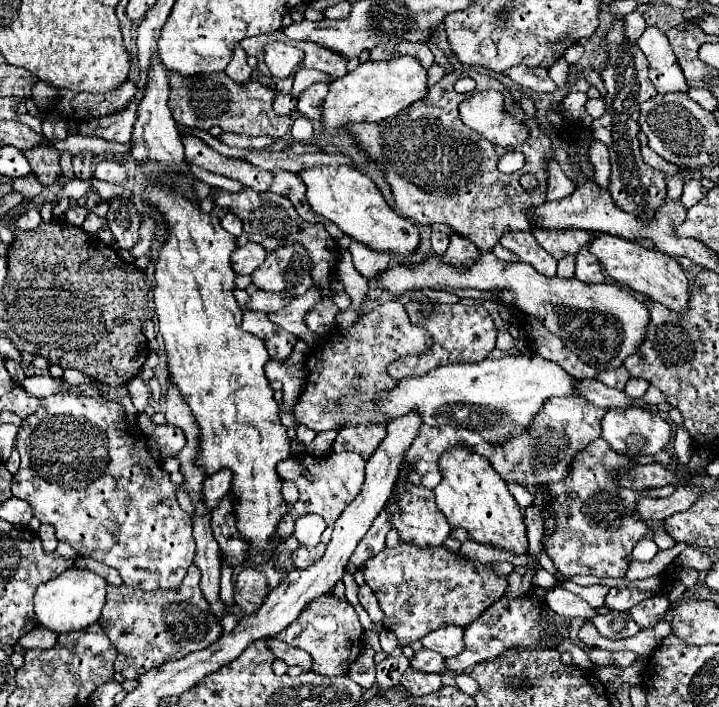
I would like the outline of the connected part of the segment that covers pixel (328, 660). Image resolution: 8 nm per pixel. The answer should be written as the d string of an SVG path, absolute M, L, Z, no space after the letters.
M322 596L310 602L298 620L284 628L276 636L280 642L286 642L294 648L302 648L312 654L314 670L326 676L342 676L348 672L350 664L358 658L364 646L364 628L358 622L358 614L354 612L352 604L346 600L338 600L336 596Z

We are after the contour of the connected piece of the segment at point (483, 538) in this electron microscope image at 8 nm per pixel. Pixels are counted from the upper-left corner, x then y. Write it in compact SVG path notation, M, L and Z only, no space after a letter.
M454 446L440 456L438 466L442 482L434 488L436 506L452 526L466 528L470 538L476 542L502 546L516 554L524 554L528 550L522 510L508 492L506 482L494 472L494 468L490 468L490 462L484 456L478 456L466 446Z

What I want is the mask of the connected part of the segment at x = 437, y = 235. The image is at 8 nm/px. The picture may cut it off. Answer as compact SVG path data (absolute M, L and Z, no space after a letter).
M432 232L432 250L434 252L444 254L446 248L448 248L448 242L450 242L448 234L444 234L444 232Z

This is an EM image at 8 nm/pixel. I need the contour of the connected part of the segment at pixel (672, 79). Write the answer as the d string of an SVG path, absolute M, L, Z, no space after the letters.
M648 26L638 40L640 50L646 54L650 64L650 80L654 82L658 94L666 92L686 92L688 84L670 48L670 42L662 30Z

